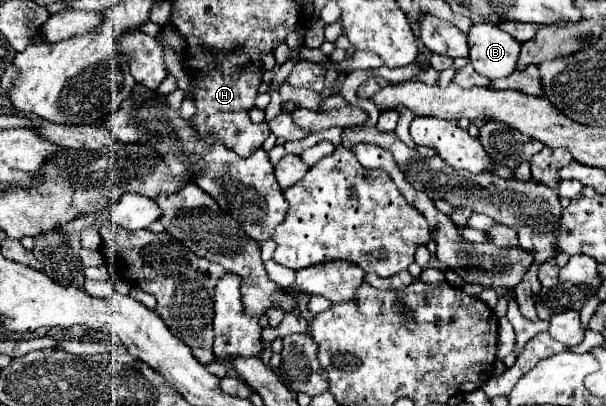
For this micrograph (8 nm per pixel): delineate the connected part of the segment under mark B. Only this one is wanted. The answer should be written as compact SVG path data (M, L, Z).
M476 23L466 33L470 61L488 79L508 77L516 69L520 43L494 23Z

